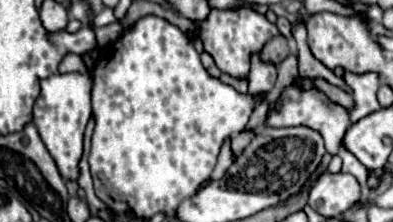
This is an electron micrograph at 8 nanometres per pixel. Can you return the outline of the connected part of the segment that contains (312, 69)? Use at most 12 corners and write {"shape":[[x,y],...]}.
{"shape":[[293,27],[297,41],[299,75],[323,77],[351,93],[343,77],[313,57],[307,45],[305,27]]}

